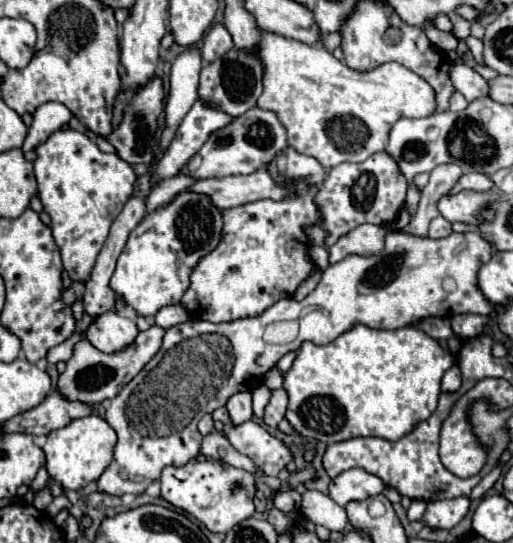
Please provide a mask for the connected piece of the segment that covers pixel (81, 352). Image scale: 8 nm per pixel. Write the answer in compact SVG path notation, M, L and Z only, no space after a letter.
M154 324L146 332L140 332L132 346L128 346L126 350L116 352L116 354L104 354L104 352L96 350L88 340L78 342L74 346L72 358L66 362L64 374L60 374L58 390L70 400L80 400L90 406L100 404L106 398L114 398L122 390L122 386L126 382L130 382L150 362L150 358L158 352L164 334L166 334L166 330Z

